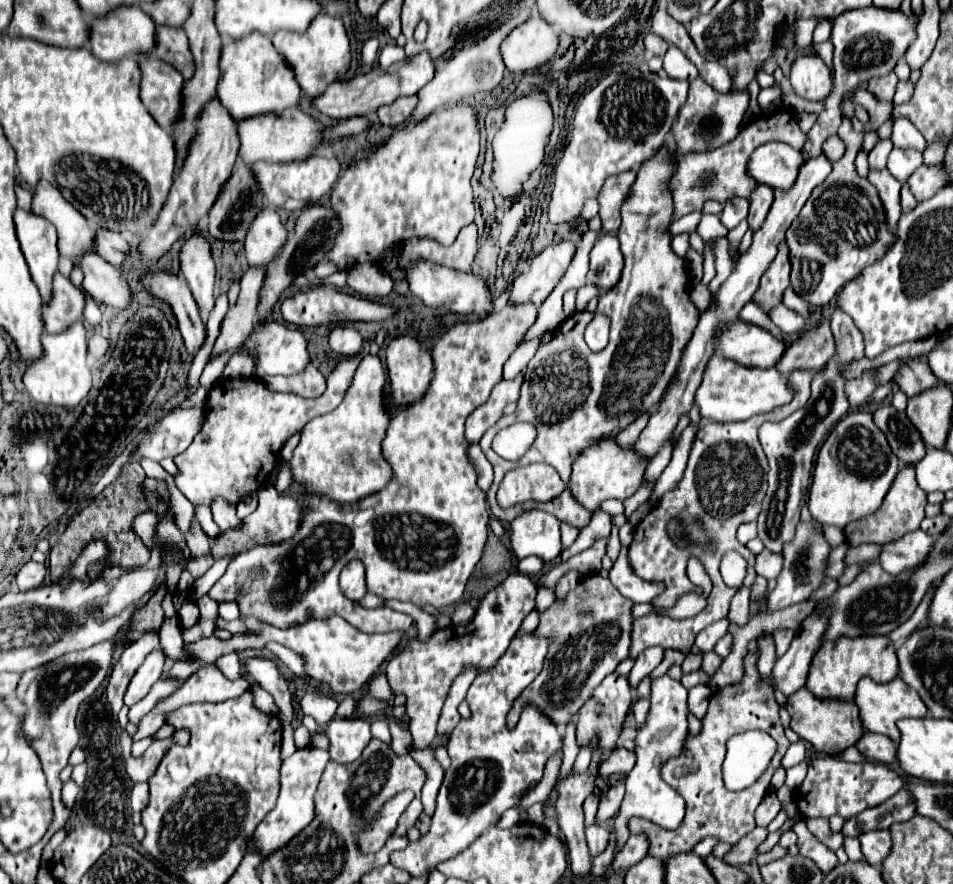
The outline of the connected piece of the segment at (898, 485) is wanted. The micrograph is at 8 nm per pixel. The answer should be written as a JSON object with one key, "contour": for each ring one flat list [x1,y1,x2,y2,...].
{"contour":[[902,467,896,475,896,481,892,483,892,489,888,491,888,497,884,497,884,505,874,515,868,515,860,521,852,521,850,525,846,525,844,535,852,545,862,545,862,543,886,545,888,541,898,541,900,537,904,537,904,533,916,531,920,527,922,519,926,517,926,513,924,513,926,497,928,495,916,485,914,469]]}

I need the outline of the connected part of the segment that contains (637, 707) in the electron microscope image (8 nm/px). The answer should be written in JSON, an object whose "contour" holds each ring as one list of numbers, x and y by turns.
{"contour":[[638,699,638,701,634,703,634,709,632,709,632,711,634,711,634,719,636,719,636,725,638,725,638,727,644,723,648,709,650,709,650,701,648,701,648,699]]}

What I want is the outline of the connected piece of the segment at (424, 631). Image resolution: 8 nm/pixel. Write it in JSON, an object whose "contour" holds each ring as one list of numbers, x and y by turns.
{"contour":[[387,600,382,607,390,608,410,615,418,627,418,637,420,640,427,639,432,635,432,631,436,631,438,626,434,617,426,611,422,611,418,606,412,603,400,602,398,600]]}

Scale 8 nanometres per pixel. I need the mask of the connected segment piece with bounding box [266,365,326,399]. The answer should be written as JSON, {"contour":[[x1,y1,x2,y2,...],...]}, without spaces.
{"contour":[[308,367,304,373,300,375,292,375,292,377,266,377,266,385,270,389,284,389,288,393,296,393,300,397,312,399,312,397,320,397,326,389,326,379,324,375,316,369,316,367]]}

